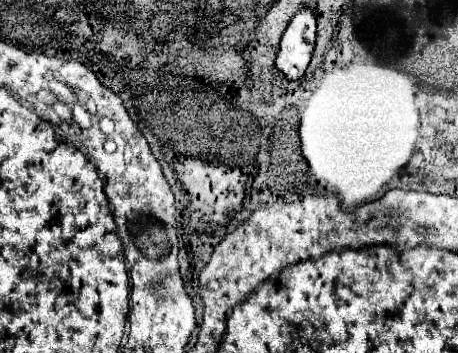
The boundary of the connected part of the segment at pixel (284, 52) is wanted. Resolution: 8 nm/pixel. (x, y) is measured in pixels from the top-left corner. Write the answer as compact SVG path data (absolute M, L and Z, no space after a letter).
M300 10L286 28L274 66L288 78L304 76L316 40L316 16L310 10Z

